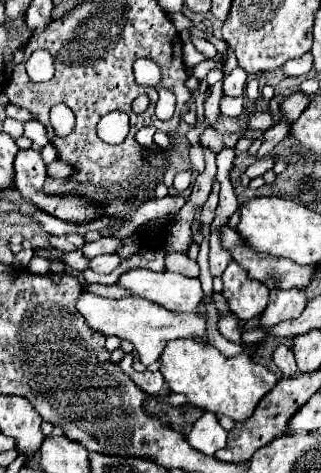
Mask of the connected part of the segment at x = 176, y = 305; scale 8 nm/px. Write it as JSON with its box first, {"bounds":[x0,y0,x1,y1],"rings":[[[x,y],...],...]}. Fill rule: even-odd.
{"bounds":[117,268,203,312],"rings":[[[131,268],[119,276],[117,286],[133,298],[147,298],[173,312],[197,312],[203,298],[199,278],[187,278],[175,272],[153,272]]]}

